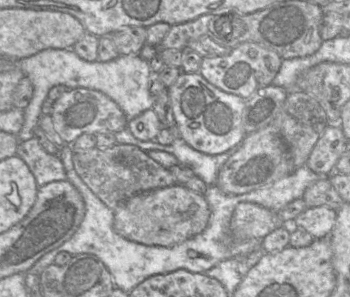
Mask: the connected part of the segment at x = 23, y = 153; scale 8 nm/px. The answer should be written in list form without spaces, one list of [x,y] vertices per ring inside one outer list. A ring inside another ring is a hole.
[[[35,137],[27,141],[20,141],[16,155],[27,164],[39,187],[67,179],[59,156],[45,151]]]

